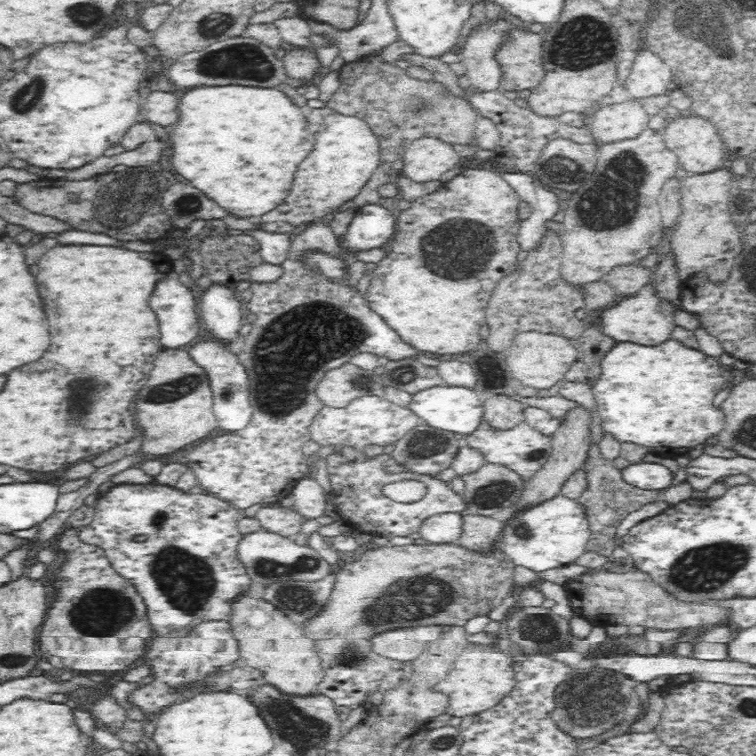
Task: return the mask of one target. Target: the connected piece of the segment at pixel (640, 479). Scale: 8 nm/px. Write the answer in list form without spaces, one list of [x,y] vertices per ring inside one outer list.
[[[660,463],[631,464],[622,474],[628,484],[647,491],[663,491],[674,482],[674,473]]]

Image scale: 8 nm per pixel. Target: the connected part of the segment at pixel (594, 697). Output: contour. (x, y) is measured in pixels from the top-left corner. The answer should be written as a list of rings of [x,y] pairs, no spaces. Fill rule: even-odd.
[[[606,668],[604,674],[594,674],[590,671],[585,673],[572,673],[570,678],[562,680],[558,688],[554,690],[554,709],[552,719],[558,728],[566,732],[574,739],[594,738],[609,731],[621,721],[633,722],[645,715],[645,707],[633,687],[640,684],[631,678],[618,680],[614,676],[615,670]]]

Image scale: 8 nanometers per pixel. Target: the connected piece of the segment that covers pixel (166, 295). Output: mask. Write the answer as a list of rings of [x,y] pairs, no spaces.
[[[174,276],[162,280],[157,288],[158,292],[154,292],[154,296],[150,298],[150,308],[154,310],[160,324],[160,348],[164,351],[177,351],[182,348],[187,350],[191,344],[196,344],[200,336],[198,304],[191,290],[179,284]]]

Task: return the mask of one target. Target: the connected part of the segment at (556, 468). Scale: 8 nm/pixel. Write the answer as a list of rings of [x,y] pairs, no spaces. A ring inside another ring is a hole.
[[[576,406],[566,412],[564,419],[558,422],[556,432],[551,434],[551,456],[550,460],[543,464],[529,481],[525,483],[524,490],[520,493],[520,499],[516,502],[517,507],[538,504],[539,501],[548,500],[560,493],[560,486],[566,482],[566,478],[580,468],[587,458],[587,452],[592,444],[592,412],[584,406]]]

